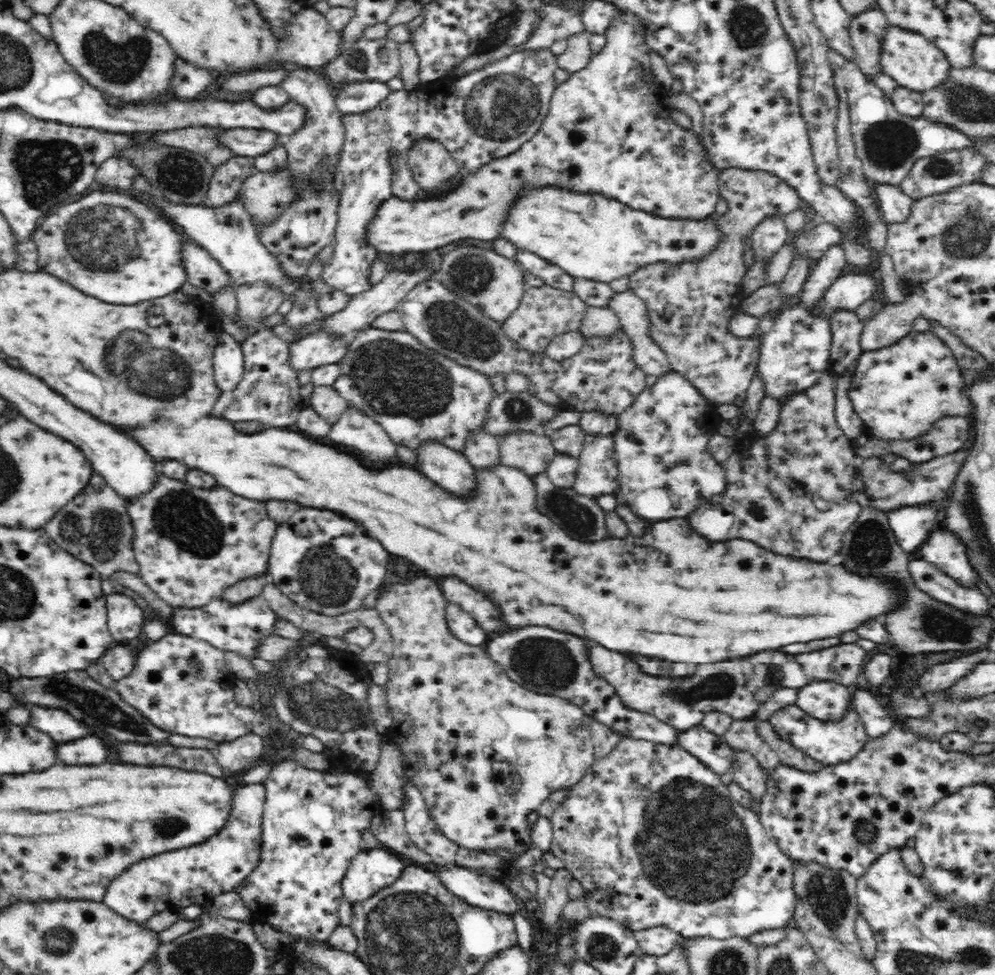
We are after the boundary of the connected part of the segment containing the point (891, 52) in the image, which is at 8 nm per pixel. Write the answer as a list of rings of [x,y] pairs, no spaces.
[[[888,25],[883,31],[879,63],[882,70],[894,78],[899,86],[910,88],[920,94],[942,82],[950,66],[946,56],[923,34],[892,25]]]

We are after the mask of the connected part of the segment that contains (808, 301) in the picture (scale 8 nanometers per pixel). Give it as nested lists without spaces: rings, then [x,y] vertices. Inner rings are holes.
[[[830,243],[822,256],[817,258],[816,265],[810,268],[806,282],[803,284],[800,298],[795,304],[804,308],[818,302],[824,289],[845,273],[845,252],[840,243]]]

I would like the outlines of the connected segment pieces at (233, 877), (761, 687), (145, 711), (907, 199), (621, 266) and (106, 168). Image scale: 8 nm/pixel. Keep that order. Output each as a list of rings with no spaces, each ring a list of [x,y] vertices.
[[[263,783],[246,784],[238,788],[229,821],[218,834],[214,834],[204,842],[176,850],[167,850],[126,867],[126,870],[123,870],[108,885],[103,903],[123,917],[143,923],[157,912],[168,909],[170,912],[177,913],[181,908],[191,904],[208,905],[210,900],[221,892],[234,890],[235,886],[254,870],[259,861],[265,794],[266,787]]]
[[[836,644],[806,654],[782,654],[776,650],[760,650],[752,656],[740,656],[724,662],[696,664],[692,674],[684,678],[648,676],[638,664],[620,652],[604,646],[588,650],[588,662],[598,678],[605,680],[619,696],[619,702],[636,713],[651,714],[679,731],[699,726],[708,712],[722,712],[733,719],[750,717],[778,689],[799,689],[812,681],[836,681],[850,686],[863,672],[866,652],[856,644]]]
[[[172,632],[137,651],[133,659],[130,674],[115,681],[115,691],[122,701],[136,709],[159,729],[165,730],[168,734],[209,738],[216,742],[231,741],[252,732],[252,724],[256,718],[254,710],[251,707],[240,706],[235,701],[234,685],[237,676],[229,669],[222,649],[201,639]]]
[[[872,182],[871,185],[878,204],[877,210],[880,210],[886,224],[902,221],[907,217],[914,199],[904,193],[900,185],[883,182]]]
[[[522,183],[522,190],[508,206],[500,226],[500,238],[512,242],[520,250],[530,250],[548,262],[560,266],[566,273],[595,281],[612,282],[622,275],[631,275],[642,265],[654,261],[679,263],[701,257],[719,241],[719,232],[710,217],[702,220],[662,218],[610,198],[604,193],[577,191],[556,185]]]
[[[106,158],[98,165],[94,173],[94,180],[100,186],[106,186],[106,190],[126,192],[132,185],[134,178],[140,176],[141,172],[135,166],[130,165],[126,159]]]

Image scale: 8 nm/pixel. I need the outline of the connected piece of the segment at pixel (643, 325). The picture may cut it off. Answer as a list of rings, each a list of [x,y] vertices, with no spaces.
[[[626,289],[614,296],[608,306],[620,319],[620,329],[627,336],[631,345],[631,357],[635,365],[646,375],[656,377],[663,372],[672,370],[666,351],[654,341],[650,335],[652,319],[646,300],[638,296],[634,289]]]

